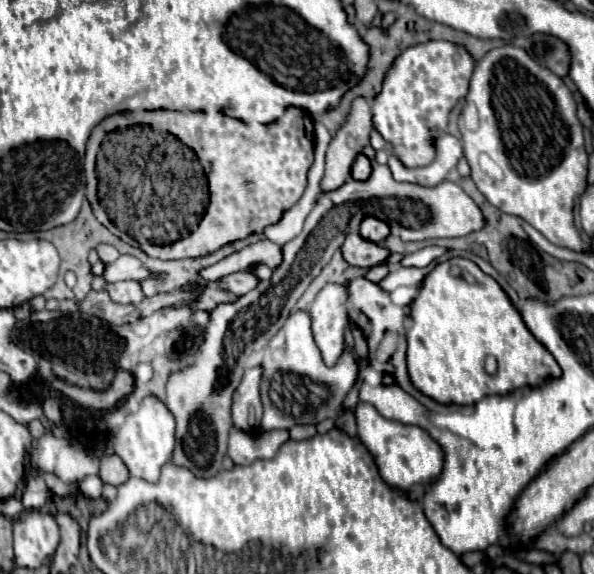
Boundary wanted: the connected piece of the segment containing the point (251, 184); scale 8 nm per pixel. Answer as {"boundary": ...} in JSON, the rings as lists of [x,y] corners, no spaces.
{"boundary":[[[286,107],[278,121],[268,123],[268,125],[258,125],[258,133],[238,119],[224,121],[222,117],[222,123],[228,123],[230,133],[238,133],[238,137],[242,137],[242,131],[246,131],[244,141],[240,139],[236,145],[236,141],[230,139],[224,145],[226,149],[218,149],[216,129],[206,127],[206,125],[202,127],[202,121],[204,121],[202,111],[156,109],[156,111],[126,111],[122,115],[130,119],[132,123],[150,125],[154,129],[160,129],[164,133],[178,137],[184,145],[194,149],[208,177],[210,205],[206,209],[206,215],[202,217],[198,229],[190,237],[178,239],[170,247],[138,245],[138,241],[130,239],[127,233],[118,229],[110,220],[99,200],[92,201],[94,215],[104,227],[120,239],[124,239],[126,243],[130,243],[132,247],[140,247],[150,257],[158,257],[158,259],[202,257],[202,255],[218,251],[220,247],[228,243],[244,239],[252,233],[262,233],[266,225],[276,223],[282,211],[300,199],[306,187],[306,173],[314,159],[314,123],[312,123],[312,117],[306,115],[300,107]]]}

